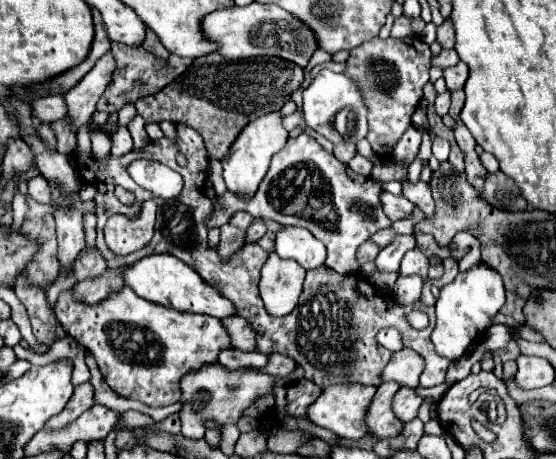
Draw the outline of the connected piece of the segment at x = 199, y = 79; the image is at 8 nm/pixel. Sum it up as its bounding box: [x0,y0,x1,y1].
[134,53,304,161]

